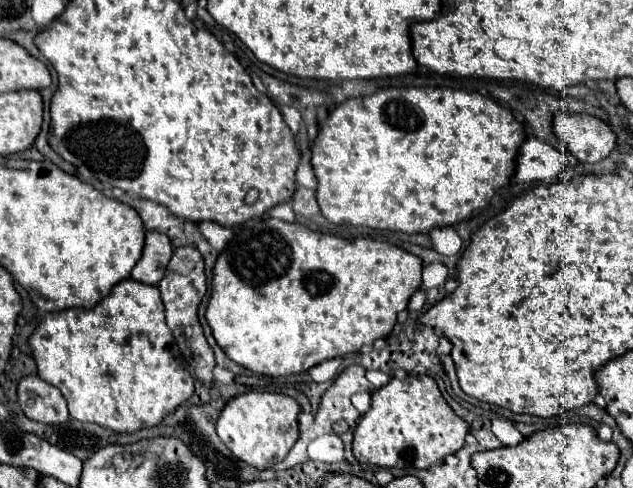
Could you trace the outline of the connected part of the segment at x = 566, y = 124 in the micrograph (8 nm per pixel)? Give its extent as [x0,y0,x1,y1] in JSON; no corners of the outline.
[555,114,617,164]

